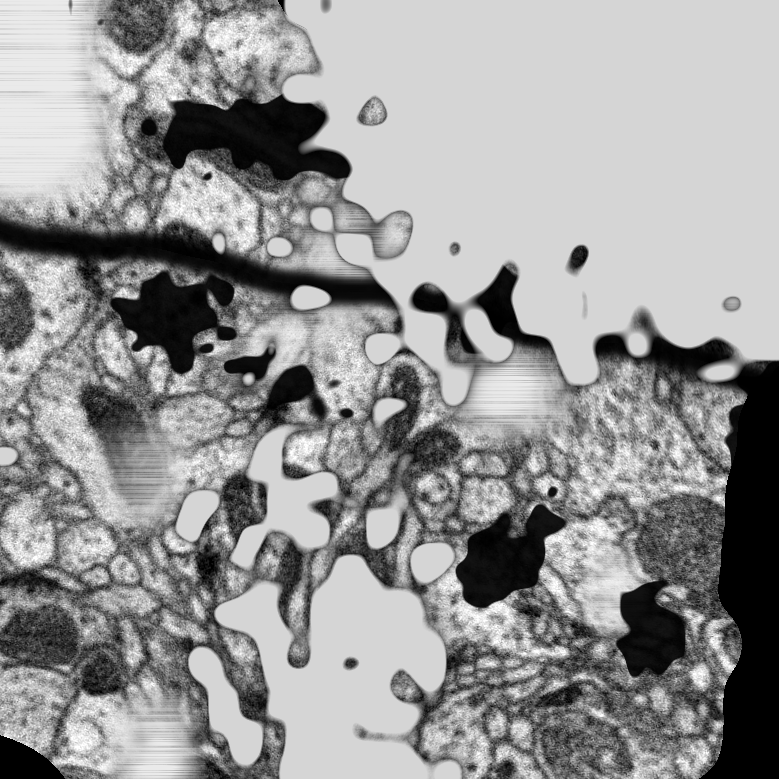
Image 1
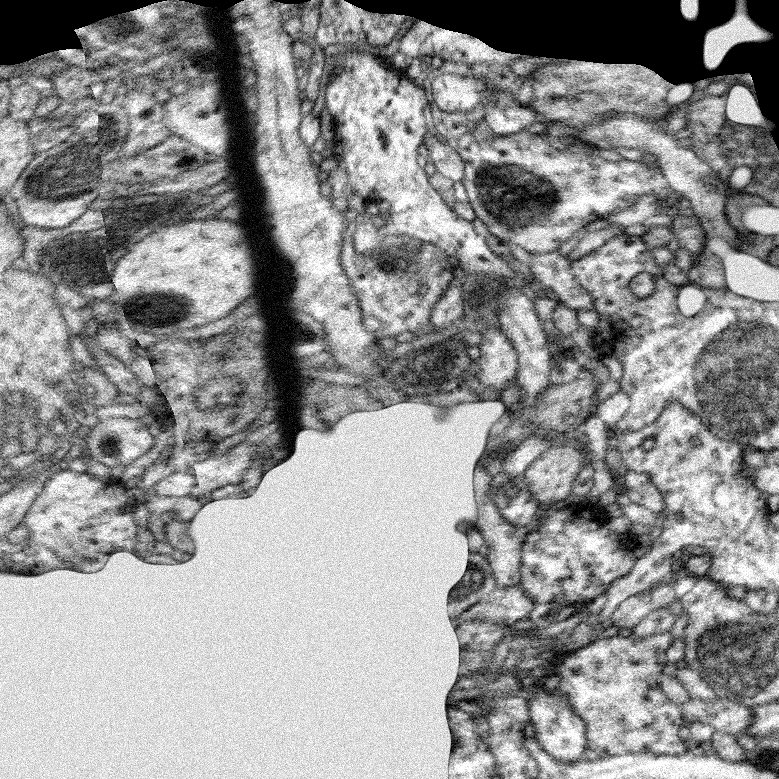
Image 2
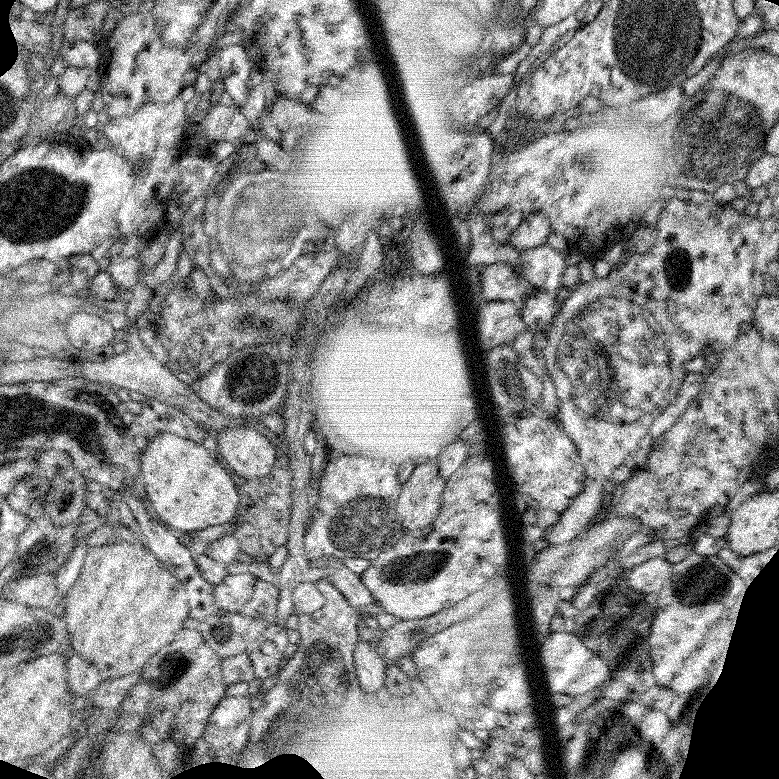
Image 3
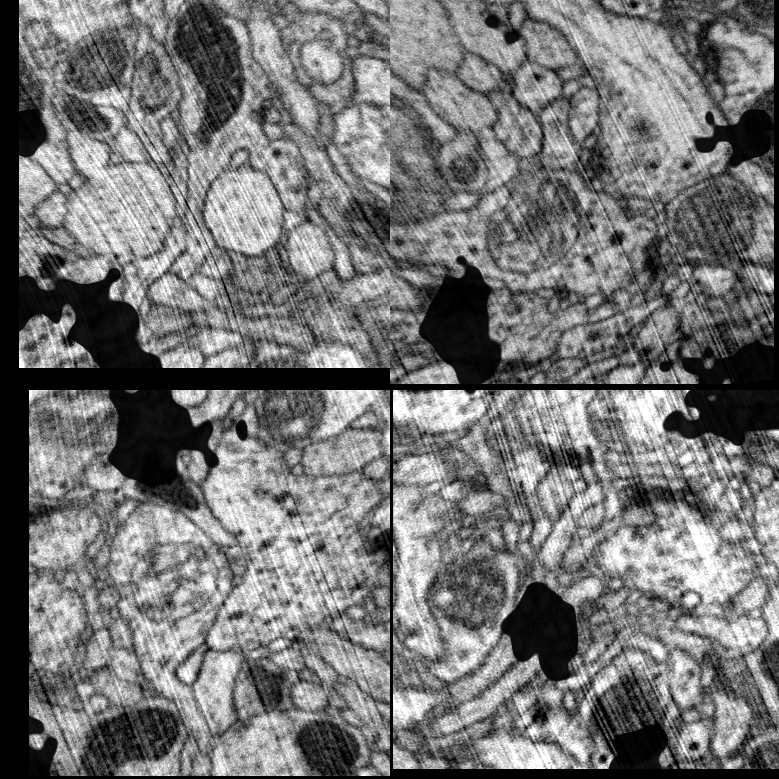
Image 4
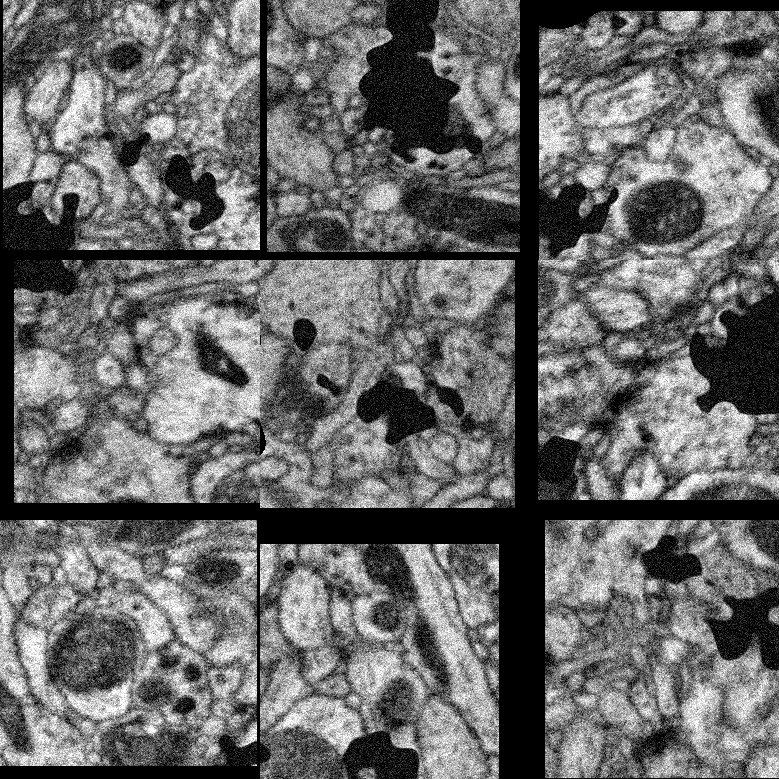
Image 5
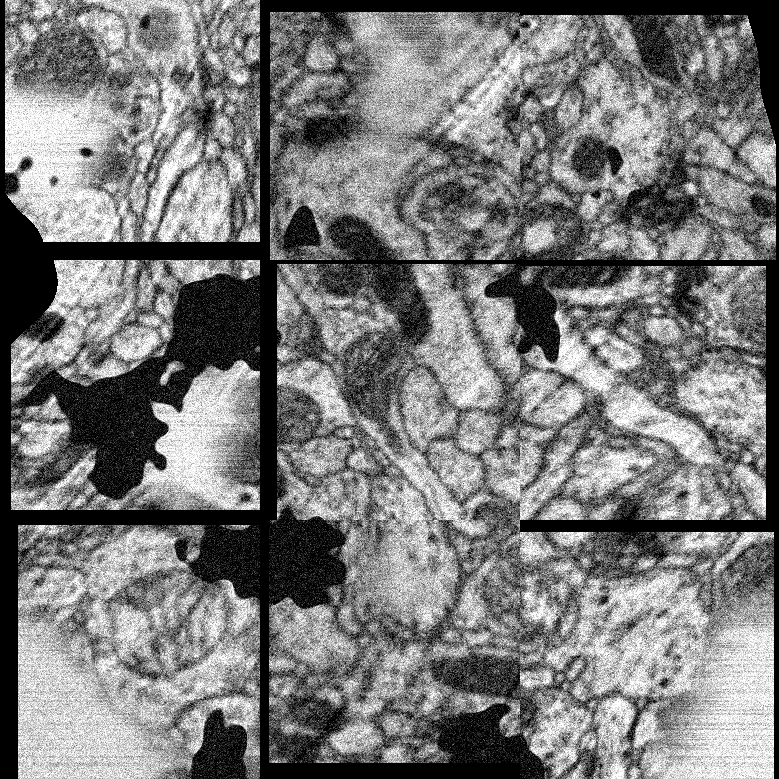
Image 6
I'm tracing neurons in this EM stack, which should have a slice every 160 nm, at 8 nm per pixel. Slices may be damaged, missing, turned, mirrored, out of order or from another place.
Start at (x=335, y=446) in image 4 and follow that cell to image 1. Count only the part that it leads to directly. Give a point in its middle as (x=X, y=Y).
(x=187, y=423)

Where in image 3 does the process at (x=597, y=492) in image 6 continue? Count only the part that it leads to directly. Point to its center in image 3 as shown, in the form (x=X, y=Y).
(x=533, y=228)

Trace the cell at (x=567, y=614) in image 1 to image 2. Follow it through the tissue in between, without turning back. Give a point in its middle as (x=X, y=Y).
(x=638, y=488)

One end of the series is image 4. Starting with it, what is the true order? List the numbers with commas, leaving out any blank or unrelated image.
4, 3, 6, 5, 2, 1

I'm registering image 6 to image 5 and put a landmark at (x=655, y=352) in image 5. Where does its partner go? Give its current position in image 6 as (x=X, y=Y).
(x=602, y=575)

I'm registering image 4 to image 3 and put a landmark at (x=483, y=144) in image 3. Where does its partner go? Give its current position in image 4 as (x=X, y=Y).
(x=646, y=6)

